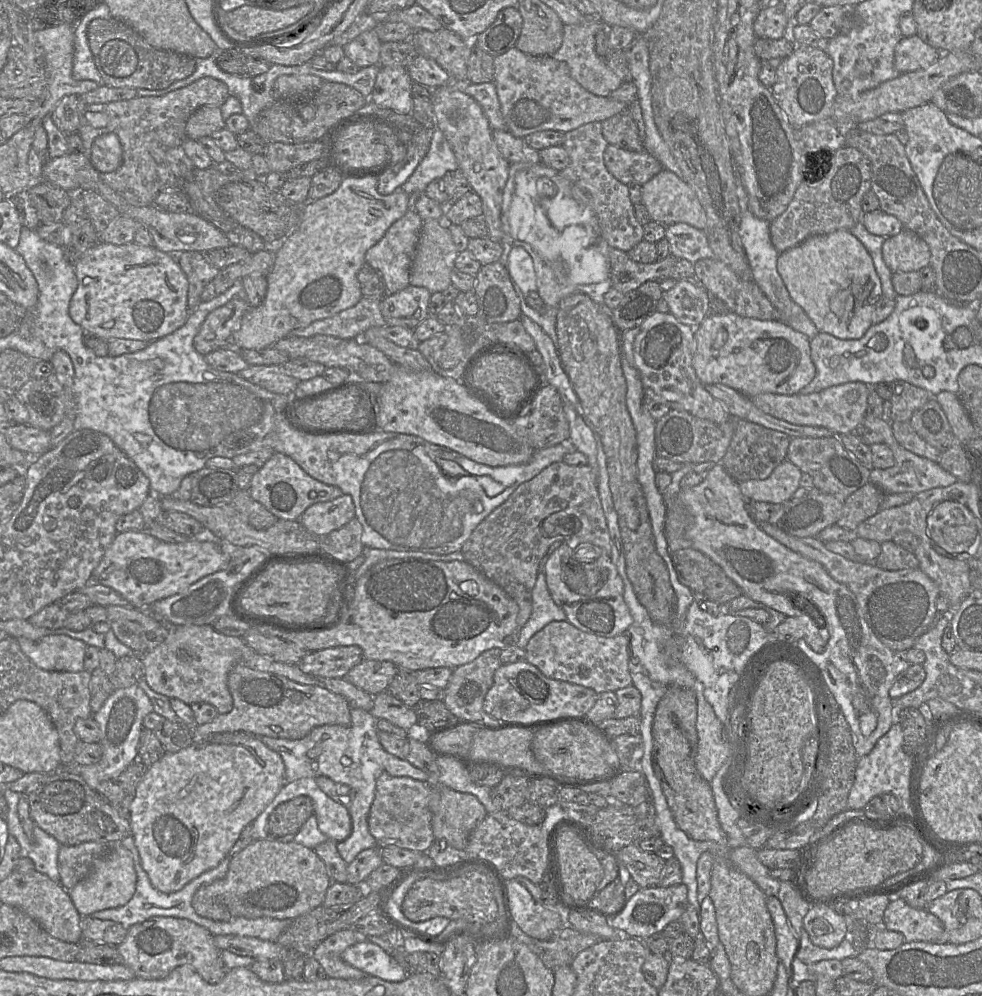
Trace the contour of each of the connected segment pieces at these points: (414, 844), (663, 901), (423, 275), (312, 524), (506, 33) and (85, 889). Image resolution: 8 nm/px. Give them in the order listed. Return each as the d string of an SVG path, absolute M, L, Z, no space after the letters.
M382 772L370 808L368 826L379 848L397 846L425 853L435 841L429 808L430 784L410 777L394 777Z
M685 884L640 888L626 901L624 908L609 920L615 930L625 931L631 938L646 939L662 930L672 921L679 920L688 907L688 891Z
M425 220L415 250L410 270L409 284L424 287L428 289L431 294L443 292L452 284L450 274L455 268L457 254L458 252L449 230L442 227L438 220Z
M348 494L309 506L299 517L299 522L312 534L326 535L337 530L355 517L352 497Z
M517 7L502 9L495 21L470 43L493 57L504 54L516 45L522 29L522 16Z
M111 844L110 850L94 862L90 873L67 891L80 915L88 917L97 911L124 906L133 897L136 886L137 874L131 852L121 844Z

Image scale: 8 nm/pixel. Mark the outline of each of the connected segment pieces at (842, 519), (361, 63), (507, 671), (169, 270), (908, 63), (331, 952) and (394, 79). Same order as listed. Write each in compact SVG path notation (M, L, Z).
M868 482L844 500L842 512L836 524L849 530L856 530L861 522L880 510L884 495L877 486Z
M376 30L365 31L343 46L344 55L359 68L377 65L382 42Z
M528 663L502 664L495 672L488 690L484 711L499 721L537 722L555 719L589 719L587 713L595 705L599 694L590 688L555 680Z
M97 242L75 262L74 272L77 288L68 313L85 333L106 341L120 338L150 343L174 332L187 320L187 278L177 259L154 245Z
M918 35L903 37L894 50L894 66L900 74L924 69L933 64L940 52Z
M348 928L342 929L320 942L313 949L312 957L314 957L321 964L321 966L327 973L327 977L350 980L361 979L367 976L367 974L343 961L341 955L343 951L351 945L364 941L367 941L367 937L364 934Z
M382 66L376 76L371 101L380 108L412 115L412 79L406 68Z

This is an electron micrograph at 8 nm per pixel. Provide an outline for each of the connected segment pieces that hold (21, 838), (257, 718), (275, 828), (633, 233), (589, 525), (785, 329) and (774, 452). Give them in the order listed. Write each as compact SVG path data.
M9 789L4 790L4 796L9 807L7 818L9 835L13 836L19 843L21 857L30 858L37 871L60 883L58 852L61 844L37 825L35 825L32 838L25 834L18 813L18 802L23 795L25 794Z
M238 664L231 669L228 675L228 688L233 698L232 710L227 714L218 714L208 723L191 727L193 739L212 734L244 732L255 736L297 740L304 738L315 727L347 726L351 722L351 707L342 696L318 686L294 682L281 675L254 670L244 664Z
M302 795L279 804L268 818L268 832L277 837L296 835L314 814L314 801Z
M590 122L564 135L563 147L570 163L559 172L572 184L572 197L590 207L597 221L598 236L611 247L627 252L643 240L643 226L634 214L628 186L617 180L606 168L603 153L608 142L602 134L602 122Z
M563 461L542 470L533 479L522 483L510 497L493 510L472 532L462 546L464 561L501 587L514 599L530 599L538 567L554 543L577 544L575 548L598 547L611 554L611 536L600 501L597 475L589 466L571 466Z
M729 311L708 314L694 336L693 366L703 385L723 384L749 398L762 393L793 395L816 374L809 338L781 321L761 321Z
M731 417L734 433L730 445L720 461L727 473L737 482L764 480L786 459L790 437L781 431L762 425Z

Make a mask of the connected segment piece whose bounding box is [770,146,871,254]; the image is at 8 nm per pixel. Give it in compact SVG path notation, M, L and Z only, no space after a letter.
M844 146L832 155L829 161L828 173L817 175L821 180L821 187L809 186L802 182L797 188L792 201L787 209L770 223L771 242L778 253L789 250L812 236L832 233L836 230L849 231L862 216L862 199L871 189L871 166L869 160L857 149Z

